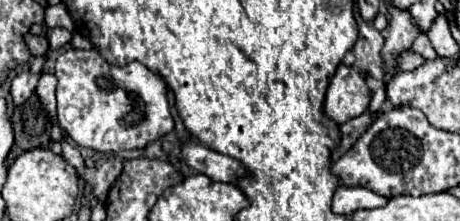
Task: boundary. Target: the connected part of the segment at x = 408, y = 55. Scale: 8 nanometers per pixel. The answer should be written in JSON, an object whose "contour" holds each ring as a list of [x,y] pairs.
{"contour":[[[403,51],[399,55],[399,71],[411,71],[413,67],[419,67],[421,63],[425,63],[425,59],[421,55],[415,55],[413,51]]]}

